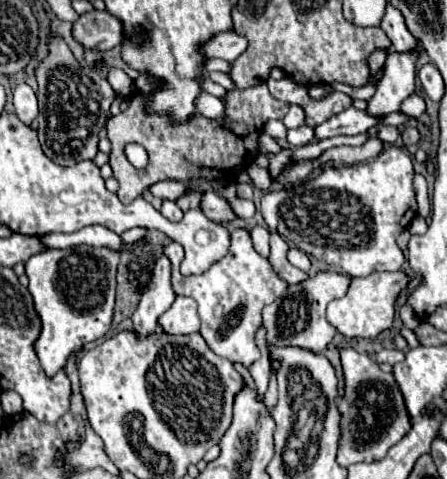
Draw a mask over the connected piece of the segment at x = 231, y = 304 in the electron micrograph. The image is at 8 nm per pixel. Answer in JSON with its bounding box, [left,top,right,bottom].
[165,229,287,367]

